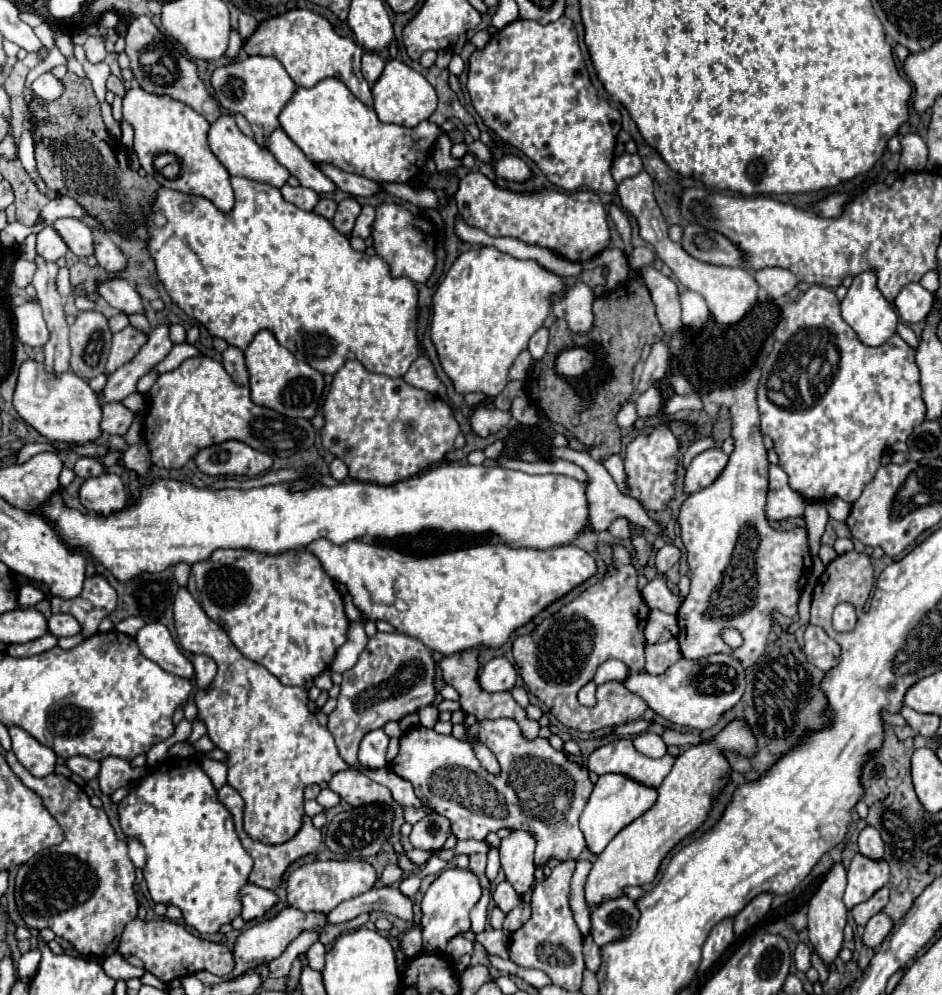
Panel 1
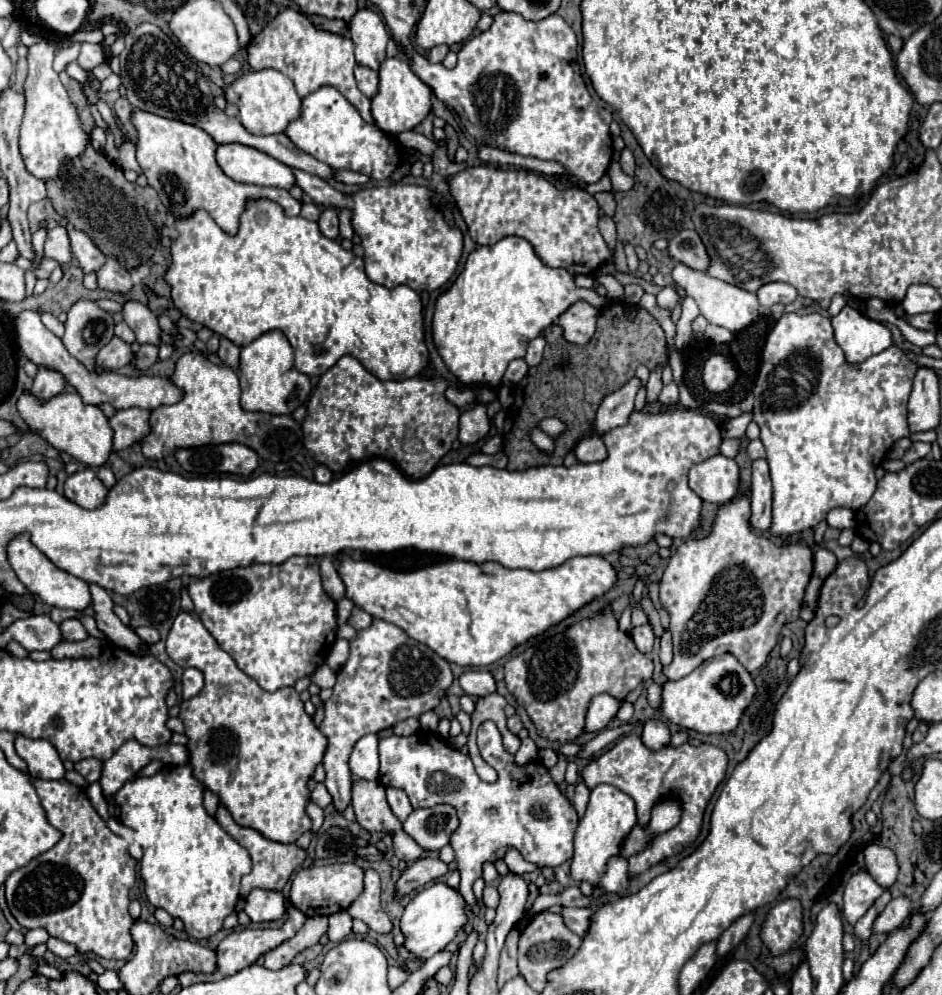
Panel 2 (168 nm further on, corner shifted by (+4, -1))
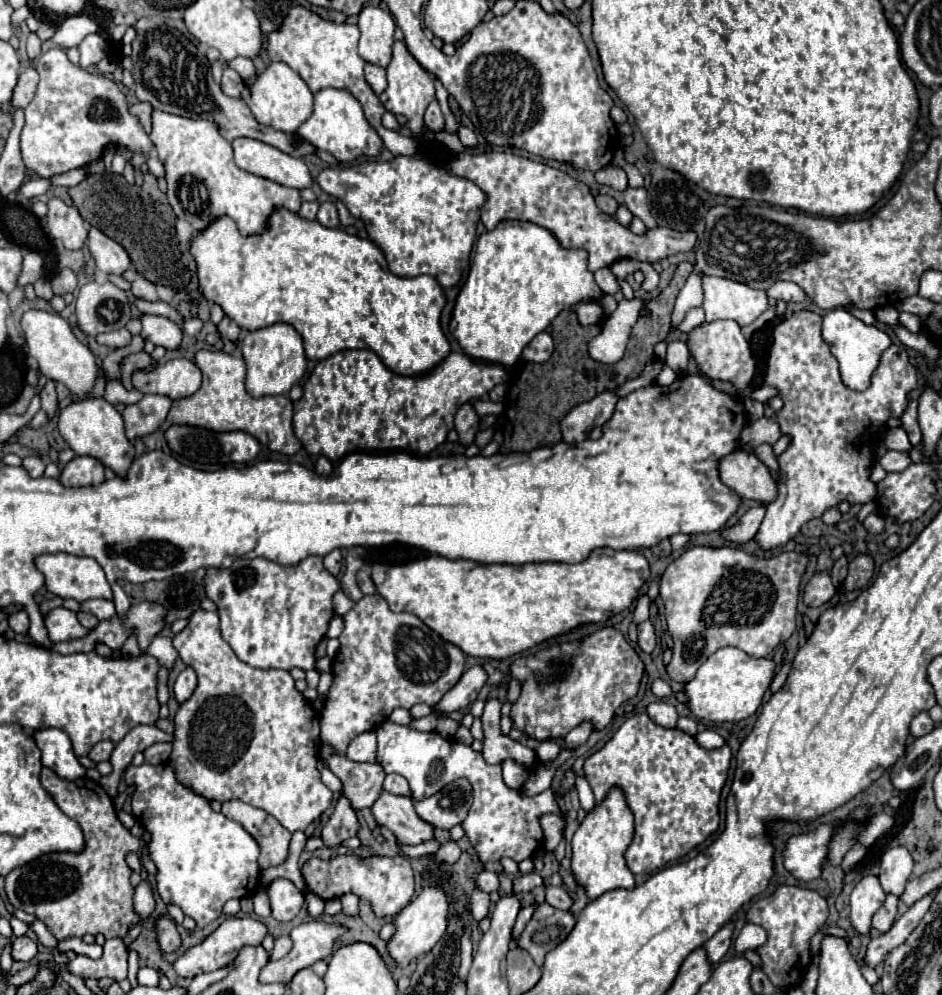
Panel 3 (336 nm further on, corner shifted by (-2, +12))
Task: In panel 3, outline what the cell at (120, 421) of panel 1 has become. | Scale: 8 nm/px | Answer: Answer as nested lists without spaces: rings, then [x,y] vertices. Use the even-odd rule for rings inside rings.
[[[154,393],[144,395],[134,405],[126,405],[126,409],[122,411],[126,437],[134,439],[134,437],[144,437],[154,433],[160,427],[160,423],[166,419],[170,405],[172,401],[168,397],[154,395]]]

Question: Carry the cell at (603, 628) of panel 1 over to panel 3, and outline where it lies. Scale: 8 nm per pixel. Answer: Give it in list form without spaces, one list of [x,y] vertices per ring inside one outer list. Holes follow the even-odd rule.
[[[602,627],[578,641],[546,645],[528,657],[514,659],[514,663],[510,665],[510,675],[522,685],[522,695],[514,703],[510,713],[514,727],[536,739],[550,739],[564,737],[582,721],[594,721],[596,729],[606,727],[612,721],[614,711],[638,693],[640,681],[644,677],[644,663],[616,627]]]

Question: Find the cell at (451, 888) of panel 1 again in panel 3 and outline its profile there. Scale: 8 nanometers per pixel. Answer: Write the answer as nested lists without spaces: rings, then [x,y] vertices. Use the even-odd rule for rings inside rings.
[[[424,887],[418,897],[414,897],[394,921],[396,933],[388,943],[390,955],[398,961],[400,967],[406,967],[412,959],[428,953],[446,933],[448,927],[448,897],[442,887]]]

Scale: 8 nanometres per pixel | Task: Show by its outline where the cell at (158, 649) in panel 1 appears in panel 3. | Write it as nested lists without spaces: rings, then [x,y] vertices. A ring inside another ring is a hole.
[[[88,599],[82,603],[82,611],[96,615],[100,621],[108,621],[116,615],[114,601],[110,601],[110,599]]]

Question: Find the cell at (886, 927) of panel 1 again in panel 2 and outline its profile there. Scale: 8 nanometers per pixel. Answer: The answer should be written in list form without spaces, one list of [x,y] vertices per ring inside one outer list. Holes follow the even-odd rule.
[[[904,896],[892,898],[892,902],[876,918],[876,922],[874,922],[874,934],[898,930],[906,922],[906,918],[910,916],[910,910],[912,910],[912,900],[910,898],[904,898]]]

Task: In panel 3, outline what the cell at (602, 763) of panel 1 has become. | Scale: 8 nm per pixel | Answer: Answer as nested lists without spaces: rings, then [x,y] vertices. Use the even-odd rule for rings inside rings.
[[[646,713],[634,715],[622,723],[622,727],[614,733],[614,737],[594,755],[584,761],[584,777],[590,783],[596,803],[606,797],[606,791],[614,785],[620,785],[628,807],[634,813],[634,839],[626,851],[626,863],[632,873],[652,873],[664,867],[670,861],[680,859],[690,849],[706,841],[720,825],[718,817],[718,801],[724,781],[730,769],[730,747],[724,745],[720,749],[704,749],[696,743],[696,739],[680,729],[664,729],[650,721]]]

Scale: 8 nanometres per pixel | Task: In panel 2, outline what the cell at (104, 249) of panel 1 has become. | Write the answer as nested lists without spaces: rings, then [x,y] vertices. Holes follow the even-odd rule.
[[[108,258],[106,264],[98,270],[98,286],[110,292],[118,292],[118,294],[126,294],[132,290],[132,280],[130,274],[114,260]]]

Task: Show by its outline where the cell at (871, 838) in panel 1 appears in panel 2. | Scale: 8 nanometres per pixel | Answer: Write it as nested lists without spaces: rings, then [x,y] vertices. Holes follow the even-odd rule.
[[[868,844],[864,848],[864,860],[866,860],[866,870],[868,874],[886,890],[896,882],[898,866],[896,866],[896,854],[892,854],[890,848],[878,846],[878,844]]]

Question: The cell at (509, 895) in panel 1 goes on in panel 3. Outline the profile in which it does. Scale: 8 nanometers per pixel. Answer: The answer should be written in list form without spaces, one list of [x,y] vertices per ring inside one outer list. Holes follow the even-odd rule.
[[[480,871],[476,875],[476,885],[480,889],[484,889],[486,893],[492,893],[492,891],[498,891],[500,881],[498,881],[498,875],[496,873],[492,873],[492,871]]]

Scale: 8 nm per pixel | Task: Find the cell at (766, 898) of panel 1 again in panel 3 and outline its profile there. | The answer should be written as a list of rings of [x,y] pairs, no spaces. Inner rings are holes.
[[[728,921],[712,939],[708,939],[704,943],[704,949],[708,953],[710,963],[718,963],[724,957],[724,953],[730,949],[732,933],[734,933],[734,921]]]

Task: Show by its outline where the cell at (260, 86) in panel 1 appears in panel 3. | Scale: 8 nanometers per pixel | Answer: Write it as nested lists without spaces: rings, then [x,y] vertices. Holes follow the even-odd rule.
[[[282,61],[270,63],[258,77],[254,77],[252,83],[248,83],[248,89],[250,89],[250,97],[246,99],[246,103],[252,115],[256,117],[256,121],[262,125],[286,133],[294,133],[298,125],[306,121],[312,113],[312,91],[302,81],[302,77]]]

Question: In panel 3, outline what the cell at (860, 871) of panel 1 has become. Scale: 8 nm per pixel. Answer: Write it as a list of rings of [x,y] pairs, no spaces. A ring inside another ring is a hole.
[[[864,875],[850,895],[850,921],[856,933],[868,933],[870,931],[870,917],[878,911],[882,905],[886,893],[880,887],[880,881],[876,875]]]

